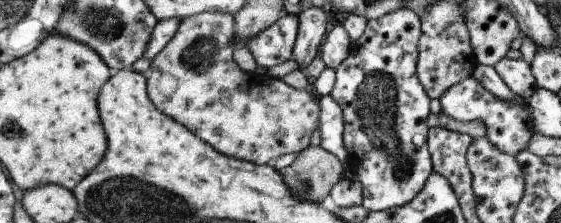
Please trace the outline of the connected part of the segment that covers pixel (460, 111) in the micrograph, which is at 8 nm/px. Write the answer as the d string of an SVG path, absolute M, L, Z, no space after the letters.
M470 74L468 77L462 78L460 81L457 81L445 90L445 94L439 100L441 102L441 112L451 118L454 118L455 120L465 122L467 122L467 120L481 120L487 128L487 135L496 140L501 152L508 153L509 156L514 158L518 152L526 149L533 132L531 125L528 123L530 120L529 109L526 105L524 105L525 101L522 101L523 99L520 99L520 97L517 97L516 101L506 101L500 99L490 93L488 89L480 83L480 81L473 78Z

